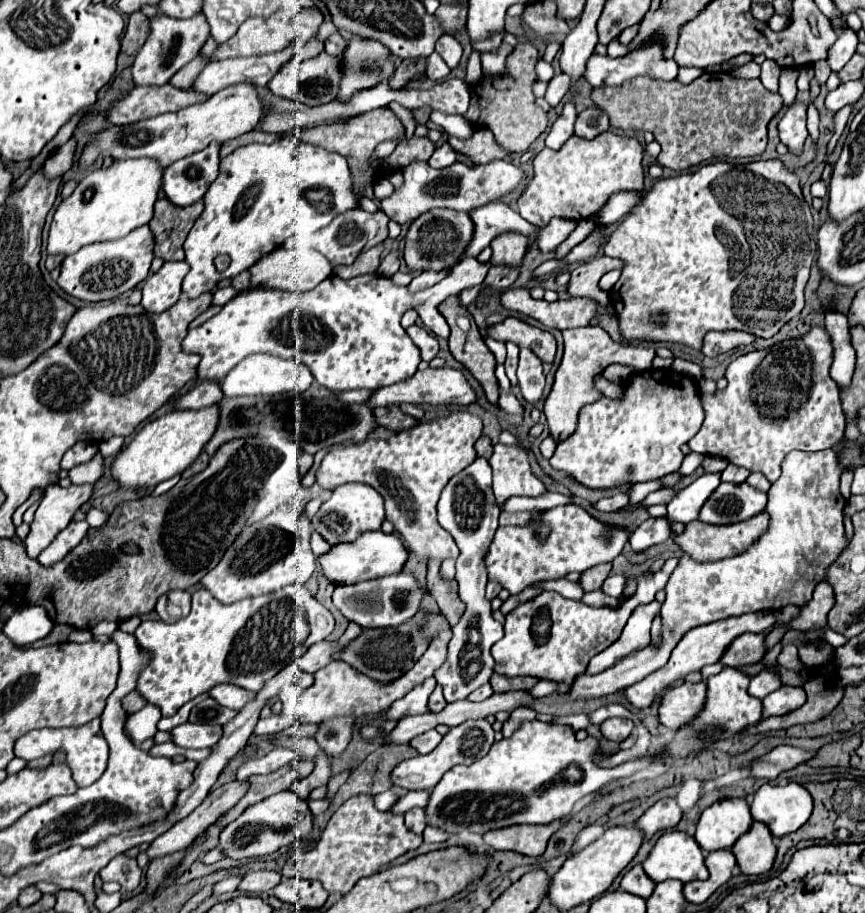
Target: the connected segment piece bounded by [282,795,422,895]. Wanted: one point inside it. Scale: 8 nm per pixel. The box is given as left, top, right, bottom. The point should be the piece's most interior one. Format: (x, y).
(359, 840)

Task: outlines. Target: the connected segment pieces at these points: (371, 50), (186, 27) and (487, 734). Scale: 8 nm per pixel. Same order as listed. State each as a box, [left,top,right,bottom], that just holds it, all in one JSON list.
[[338,41,394,99],[132,13,210,85],[390,719,494,791]]

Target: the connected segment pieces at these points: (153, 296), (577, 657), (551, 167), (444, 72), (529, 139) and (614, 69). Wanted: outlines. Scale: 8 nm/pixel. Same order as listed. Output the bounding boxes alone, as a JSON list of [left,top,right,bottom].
[[142,261,190,311],[492,557,678,685],[518,131,644,225],[426,52,450,81],[464,43,548,153],[584,45,678,87]]

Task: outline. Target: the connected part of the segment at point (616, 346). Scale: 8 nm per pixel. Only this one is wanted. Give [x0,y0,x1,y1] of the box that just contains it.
[544,325,656,441]

